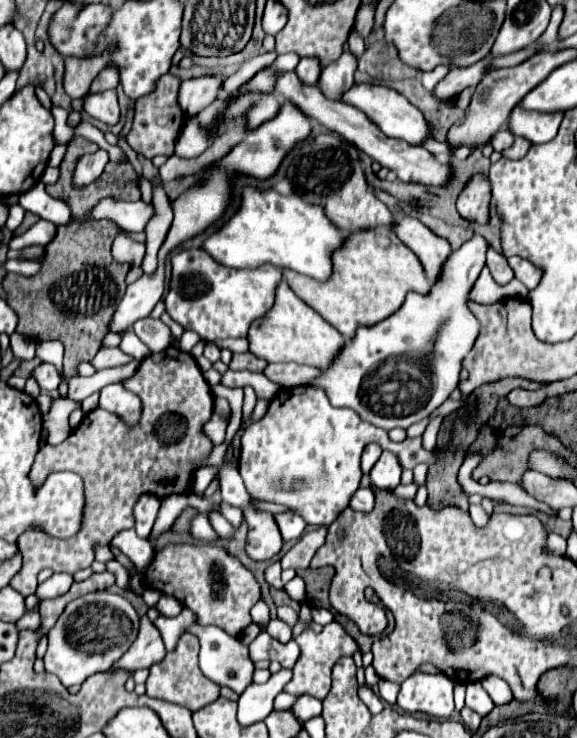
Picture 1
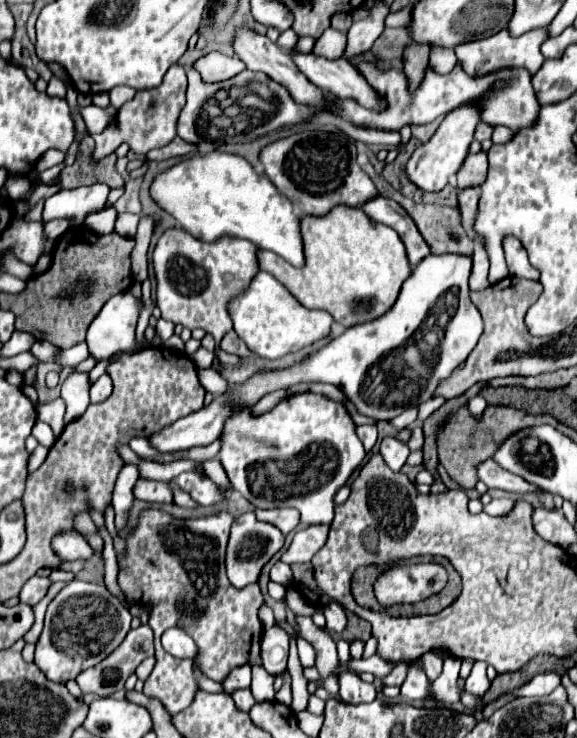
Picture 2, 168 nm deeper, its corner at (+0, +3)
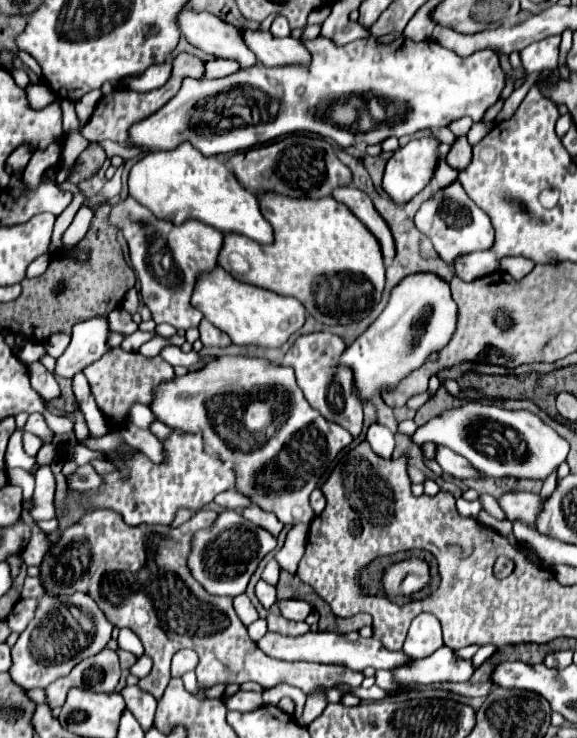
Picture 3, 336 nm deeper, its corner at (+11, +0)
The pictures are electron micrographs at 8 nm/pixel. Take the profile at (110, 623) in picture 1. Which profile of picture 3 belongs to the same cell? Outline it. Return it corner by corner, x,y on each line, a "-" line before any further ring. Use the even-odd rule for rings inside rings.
44,593
38,599
34,619
20,633
16,645
12,647
14,665
10,667
10,675
24,689
34,689
34,687
46,689
56,679
68,675
72,671
72,667
76,667
76,663
80,663
80,653
96,655
98,651
102,651
112,637
112,629
114,629
114,625
108,621
104,611
96,605
96,601
88,593
74,593
74,595
48,595
48,593

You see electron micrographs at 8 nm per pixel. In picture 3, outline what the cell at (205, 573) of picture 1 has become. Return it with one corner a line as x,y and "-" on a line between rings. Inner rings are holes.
96,509
86,513
86,517
62,531
62,537
58,543
54,543
50,555
46,555
42,563
42,583
48,593
52,595
72,595
72,591
88,591
92,599
100,605
100,609
116,623
116,627
130,627
142,641
144,653
154,661
152,671
138,681
138,687
158,701
164,695
164,689
170,681
170,659
172,653
176,653
182,647
194,649
200,657
200,663
196,667
196,677
198,681
208,687
214,683
246,683
246,681
256,681
264,689
270,689
282,681
300,687
306,695
314,693
318,689
334,689
336,685
350,685
358,689
364,681
362,673
356,671
344,671
344,667
332,667
332,665
322,665
322,663
286,663
272,659
264,655
258,645
250,639
244,623
238,619
232,597
216,597
210,595
194,577
188,567
188,555
192,551
192,537
196,531
210,527
216,521
218,513
216,511
198,511
194,513
186,523
180,527
172,525
128,525
120,517
120,513
110,511
110,509

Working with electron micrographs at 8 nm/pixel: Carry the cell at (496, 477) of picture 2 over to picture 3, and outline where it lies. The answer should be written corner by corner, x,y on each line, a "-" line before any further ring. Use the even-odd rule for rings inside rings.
438,447
438,451
436,451
436,463
442,467
444,475
452,475
452,477
456,477
460,481
464,481
464,479
482,479
484,477
464,457
456,455
448,447

